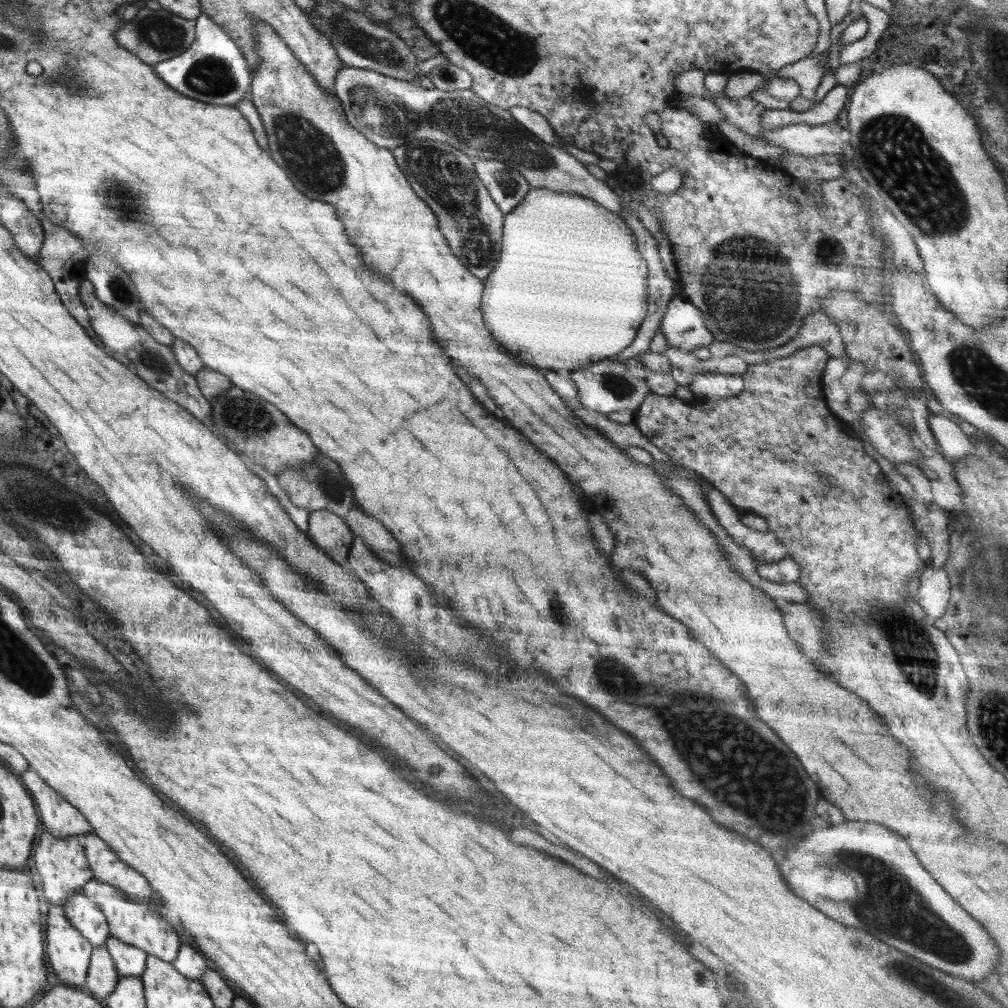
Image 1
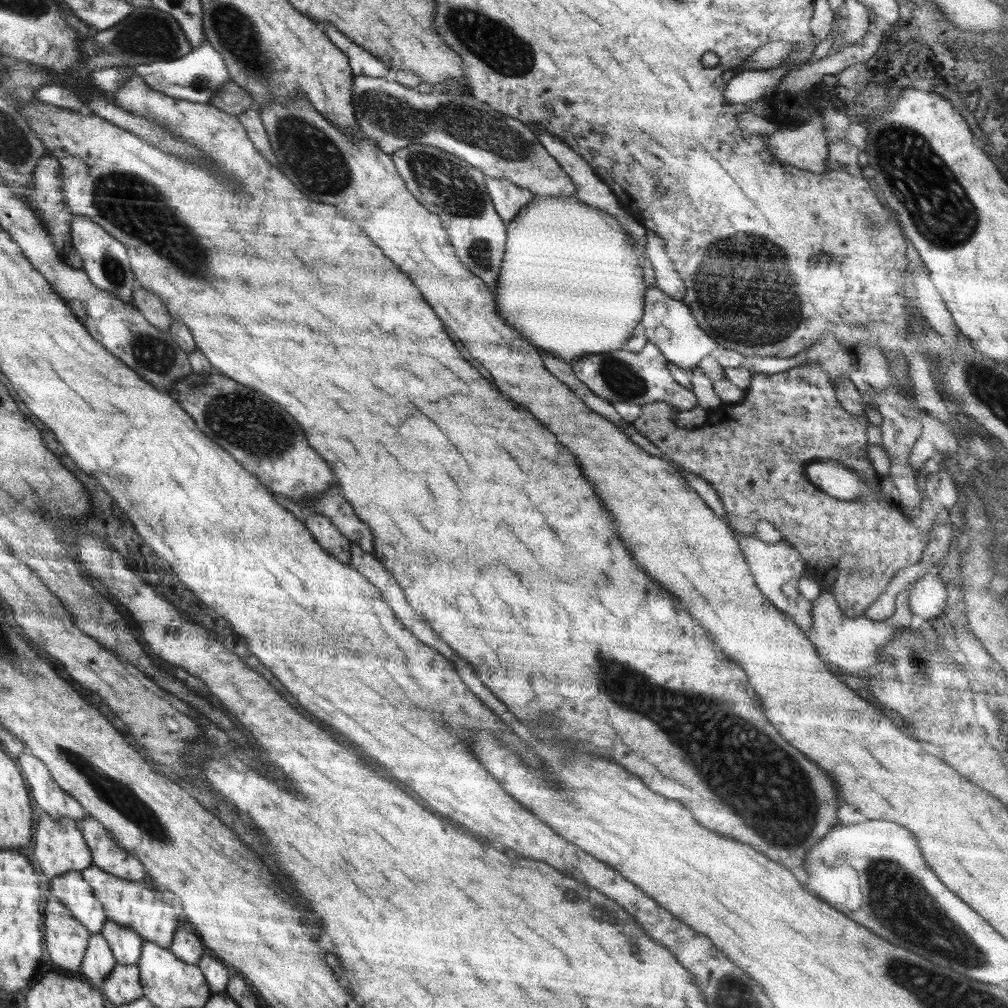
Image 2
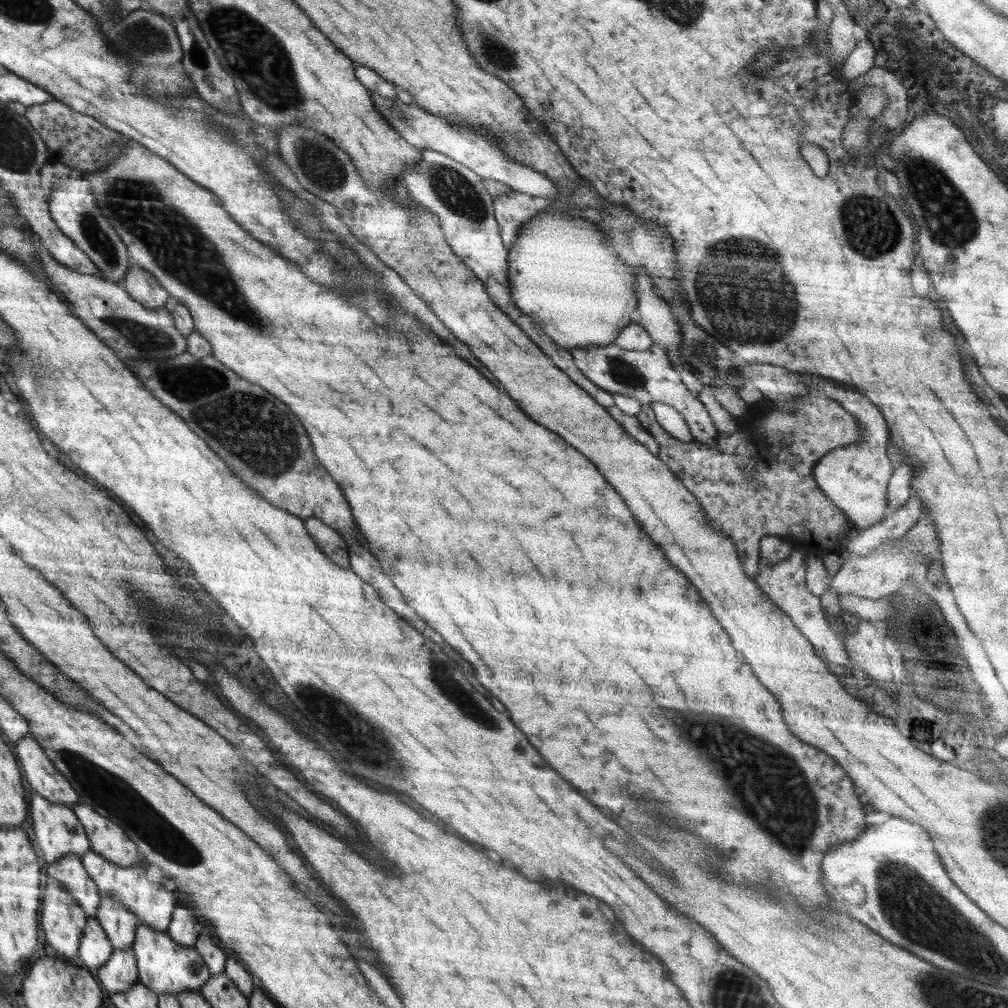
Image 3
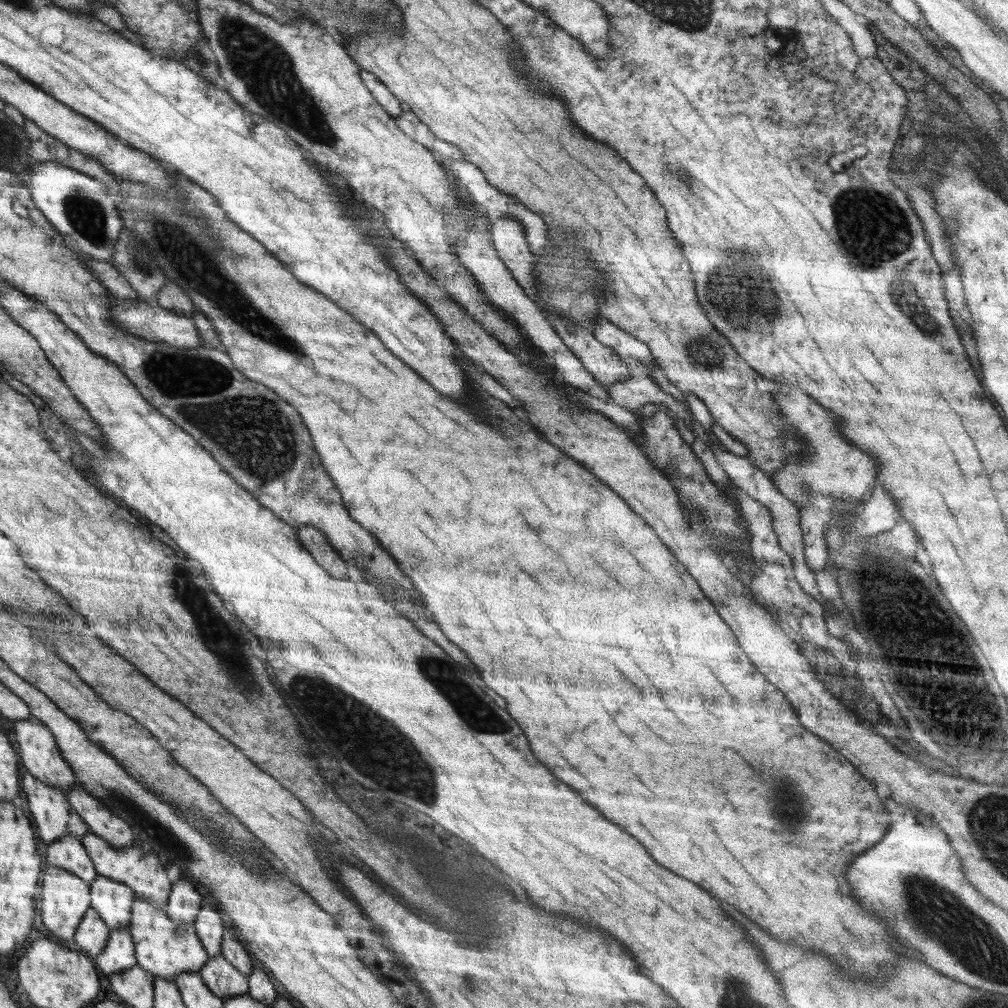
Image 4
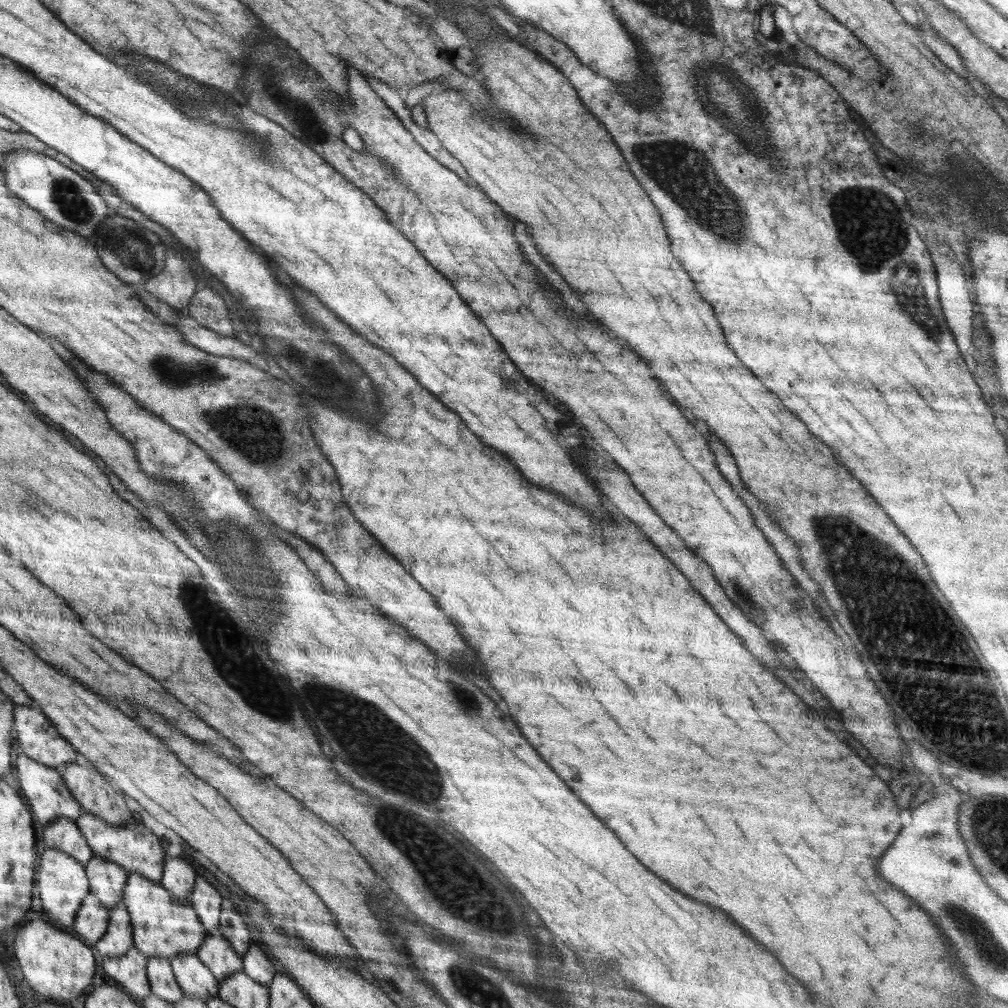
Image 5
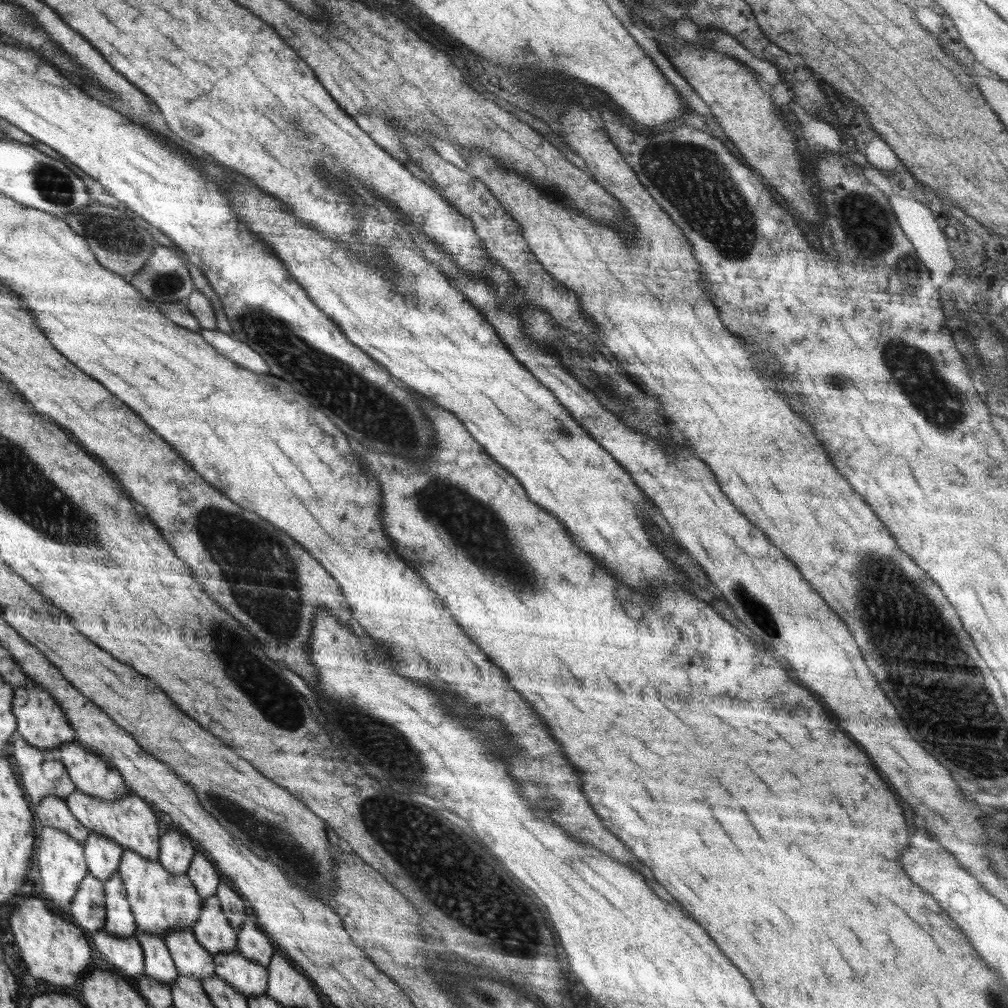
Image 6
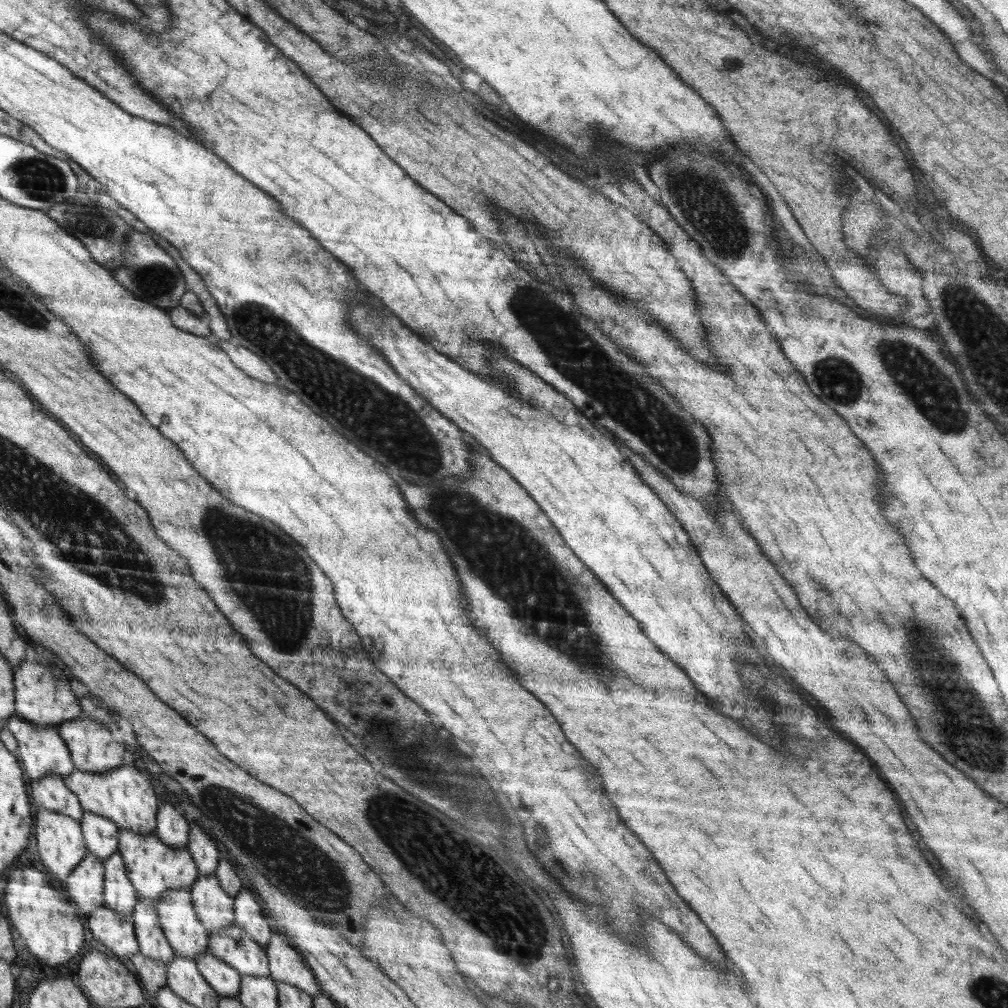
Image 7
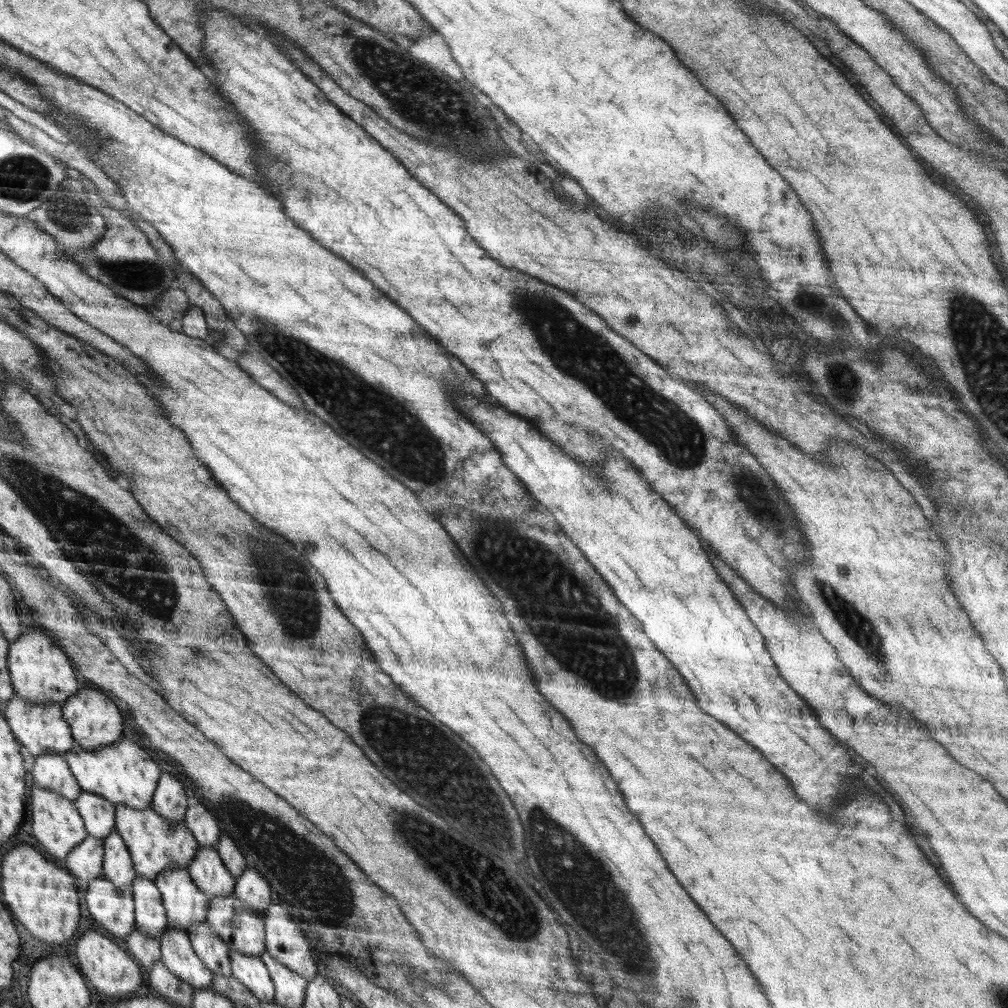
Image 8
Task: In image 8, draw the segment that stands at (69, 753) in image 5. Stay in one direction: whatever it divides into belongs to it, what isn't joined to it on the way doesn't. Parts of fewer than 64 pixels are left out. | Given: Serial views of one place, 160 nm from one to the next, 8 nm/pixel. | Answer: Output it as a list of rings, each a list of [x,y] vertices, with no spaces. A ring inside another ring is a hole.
[[[32,625],[24,631],[12,644],[7,656],[7,665],[10,669],[11,680],[16,692],[27,701],[34,704],[64,703],[70,700],[78,691],[76,674],[61,648],[56,648],[50,638],[38,625]]]

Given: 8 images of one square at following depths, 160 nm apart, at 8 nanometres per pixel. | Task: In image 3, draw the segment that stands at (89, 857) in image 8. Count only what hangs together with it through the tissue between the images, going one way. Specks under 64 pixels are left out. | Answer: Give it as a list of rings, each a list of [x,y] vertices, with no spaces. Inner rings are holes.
[[[96,917],[88,918],[88,932],[83,932],[84,944],[79,944],[77,956],[86,968],[98,970],[106,964],[113,953],[108,935],[103,931]]]

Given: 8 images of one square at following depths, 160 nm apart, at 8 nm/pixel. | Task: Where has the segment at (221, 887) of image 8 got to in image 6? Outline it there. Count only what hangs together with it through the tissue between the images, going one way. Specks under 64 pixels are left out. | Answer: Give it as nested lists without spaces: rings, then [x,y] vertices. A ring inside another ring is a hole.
[[[210,896],[210,898],[206,898],[206,902],[202,902],[202,907],[199,910],[199,919],[193,926],[193,930],[199,943],[213,958],[218,953],[232,952],[237,949],[237,932],[224,916],[217,896]]]

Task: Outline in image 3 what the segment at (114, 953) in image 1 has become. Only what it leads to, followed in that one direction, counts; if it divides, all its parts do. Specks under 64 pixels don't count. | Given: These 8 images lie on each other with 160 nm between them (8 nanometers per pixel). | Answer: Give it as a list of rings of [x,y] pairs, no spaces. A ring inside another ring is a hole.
[[[101,898],[95,917],[108,935],[114,949],[131,948],[140,920],[127,906],[108,898]]]

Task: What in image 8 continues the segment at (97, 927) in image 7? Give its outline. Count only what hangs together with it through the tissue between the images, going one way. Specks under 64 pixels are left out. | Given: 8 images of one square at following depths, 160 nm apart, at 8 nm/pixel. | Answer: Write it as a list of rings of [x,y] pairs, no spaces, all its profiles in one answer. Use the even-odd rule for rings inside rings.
[[[103,874],[98,879],[91,880],[91,883],[88,883],[86,887],[86,903],[92,918],[99,922],[104,930],[109,931],[112,936],[124,942],[127,934],[130,934],[131,930],[136,929],[135,906],[131,886],[119,887],[112,884]]]

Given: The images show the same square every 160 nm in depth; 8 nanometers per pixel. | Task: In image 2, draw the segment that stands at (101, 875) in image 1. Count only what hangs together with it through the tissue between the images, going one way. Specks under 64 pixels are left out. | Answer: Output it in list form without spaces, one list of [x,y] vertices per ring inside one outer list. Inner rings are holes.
[[[87,816],[78,822],[83,837],[86,838],[91,849],[94,864],[124,880],[143,879],[146,868],[139,858],[132,856],[124,847],[121,847],[98,821],[94,817]]]

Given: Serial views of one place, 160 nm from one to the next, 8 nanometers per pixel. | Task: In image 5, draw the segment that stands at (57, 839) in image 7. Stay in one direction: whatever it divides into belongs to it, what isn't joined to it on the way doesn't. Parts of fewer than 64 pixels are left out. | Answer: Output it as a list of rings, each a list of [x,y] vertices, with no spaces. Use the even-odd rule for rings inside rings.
[[[43,847],[39,868],[38,896],[42,900],[43,910],[66,930],[73,929],[76,913],[90,892],[90,878],[87,876],[86,866],[62,849]]]

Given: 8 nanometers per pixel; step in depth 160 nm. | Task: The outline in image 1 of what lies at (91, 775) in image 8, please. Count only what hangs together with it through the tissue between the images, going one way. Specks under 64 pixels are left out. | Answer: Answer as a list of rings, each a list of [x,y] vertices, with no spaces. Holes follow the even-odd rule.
[[[98,879],[88,880],[81,889],[85,892],[84,896],[90,898],[104,913],[110,934],[114,936],[114,938],[126,944],[140,947],[149,955],[160,957],[169,963],[179,954],[181,944],[180,940],[178,940],[178,934],[172,930],[172,926],[170,926],[170,923],[166,922],[166,920],[156,918],[158,914],[152,912],[152,910],[148,910],[148,906],[130,900],[130,898],[124,896],[124,892],[119,888],[104,881],[99,881]]]

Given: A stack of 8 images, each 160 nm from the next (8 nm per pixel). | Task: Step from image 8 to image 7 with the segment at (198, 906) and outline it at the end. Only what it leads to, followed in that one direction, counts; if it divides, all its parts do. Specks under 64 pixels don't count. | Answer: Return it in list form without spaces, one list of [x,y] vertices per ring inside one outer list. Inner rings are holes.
[[[180,887],[165,893],[155,906],[160,926],[176,955],[195,960],[210,947],[210,934],[197,915],[190,891]]]

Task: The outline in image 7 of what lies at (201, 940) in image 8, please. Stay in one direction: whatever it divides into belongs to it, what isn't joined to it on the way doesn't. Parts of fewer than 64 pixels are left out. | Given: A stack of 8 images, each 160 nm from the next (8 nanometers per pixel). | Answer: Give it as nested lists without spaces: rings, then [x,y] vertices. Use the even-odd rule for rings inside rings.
[[[208,950],[195,958],[200,974],[220,997],[238,997],[241,974],[225,960],[219,959]]]

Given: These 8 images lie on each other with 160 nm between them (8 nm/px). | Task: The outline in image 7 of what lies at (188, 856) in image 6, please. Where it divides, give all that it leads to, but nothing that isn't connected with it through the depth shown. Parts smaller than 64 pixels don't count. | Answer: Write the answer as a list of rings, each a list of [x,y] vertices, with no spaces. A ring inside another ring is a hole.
[[[167,798],[160,803],[159,808],[159,837],[171,849],[187,848],[189,825],[186,818],[176,810],[174,804]]]

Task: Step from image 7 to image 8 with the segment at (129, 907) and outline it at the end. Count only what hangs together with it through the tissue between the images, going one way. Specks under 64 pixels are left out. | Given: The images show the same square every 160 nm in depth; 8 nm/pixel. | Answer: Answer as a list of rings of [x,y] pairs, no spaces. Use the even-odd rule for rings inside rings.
[[[115,829],[103,840],[106,853],[103,856],[103,874],[119,887],[130,887],[137,876],[128,847]]]

